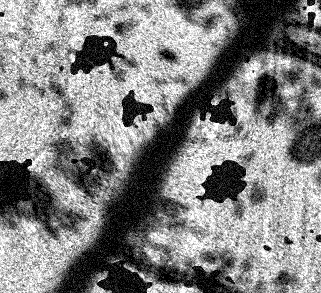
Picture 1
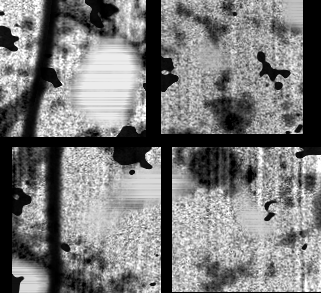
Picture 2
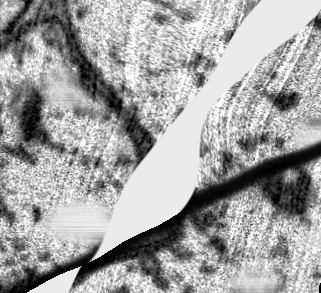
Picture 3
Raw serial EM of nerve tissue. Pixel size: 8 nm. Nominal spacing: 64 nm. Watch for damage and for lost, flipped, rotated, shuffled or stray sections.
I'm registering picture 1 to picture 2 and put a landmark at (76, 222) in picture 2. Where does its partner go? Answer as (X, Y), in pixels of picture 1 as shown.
(204, 217)

